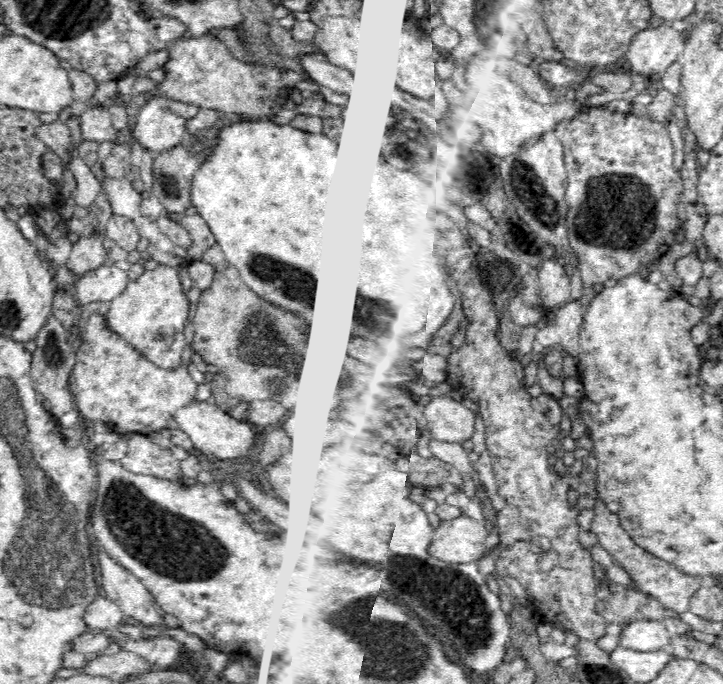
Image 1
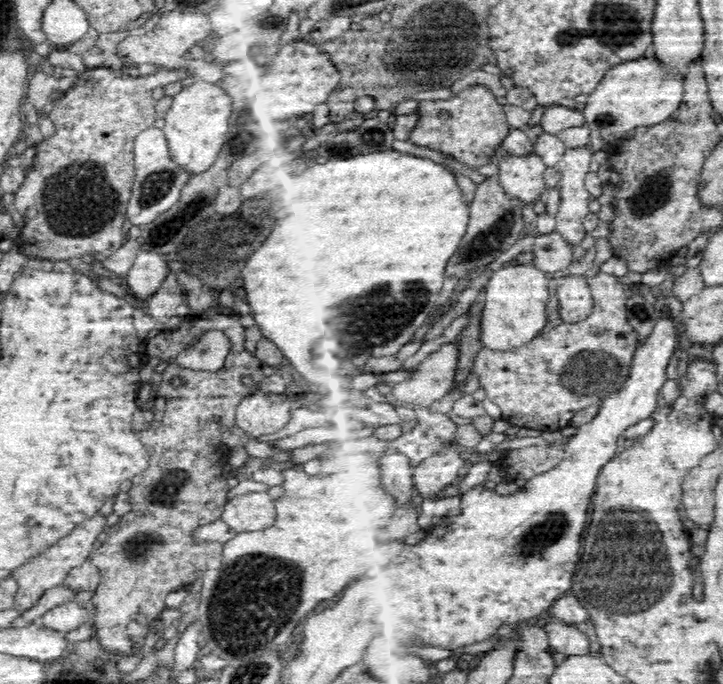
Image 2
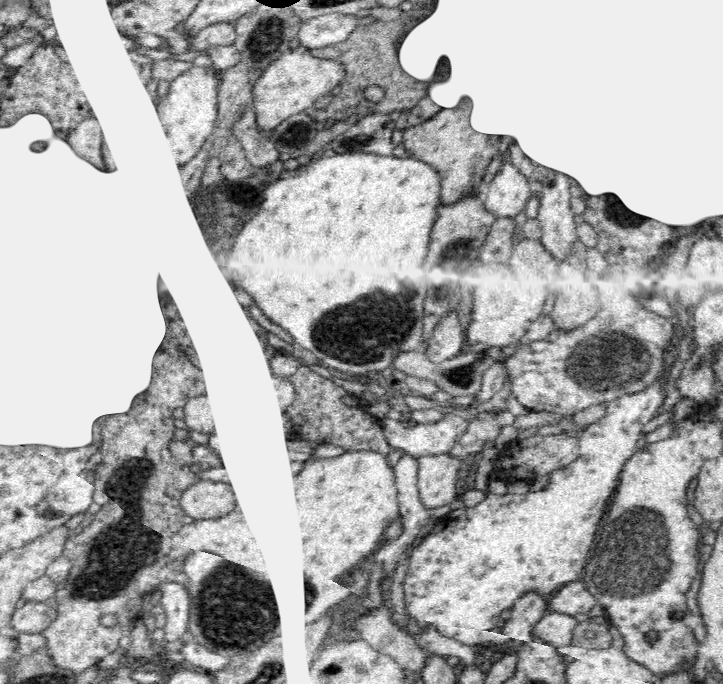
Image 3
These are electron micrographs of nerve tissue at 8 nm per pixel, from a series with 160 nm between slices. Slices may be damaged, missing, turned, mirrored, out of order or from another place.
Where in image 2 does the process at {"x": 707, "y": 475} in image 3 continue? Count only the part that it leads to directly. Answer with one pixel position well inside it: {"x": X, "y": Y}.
{"x": 697, "y": 496}

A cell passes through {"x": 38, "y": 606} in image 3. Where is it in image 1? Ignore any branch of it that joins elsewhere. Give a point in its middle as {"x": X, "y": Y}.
{"x": 651, "y": 636}

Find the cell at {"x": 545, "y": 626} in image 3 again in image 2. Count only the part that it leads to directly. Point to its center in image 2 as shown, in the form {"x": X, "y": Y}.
{"x": 563, "y": 638}

